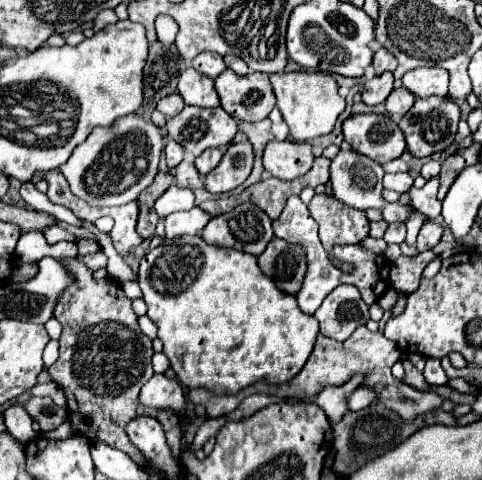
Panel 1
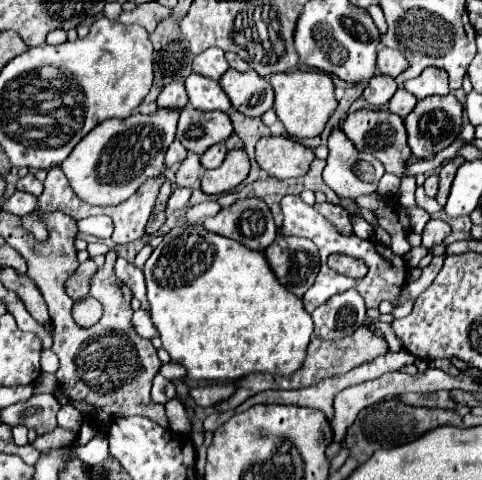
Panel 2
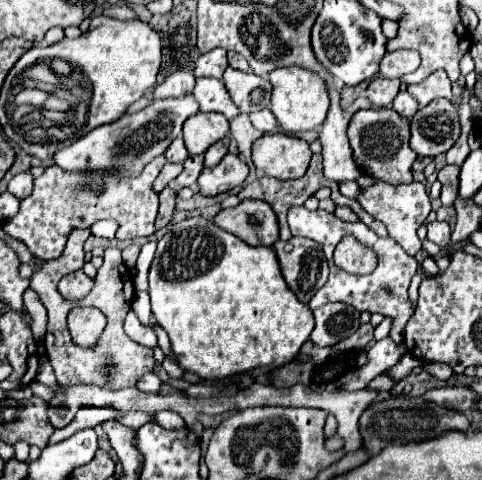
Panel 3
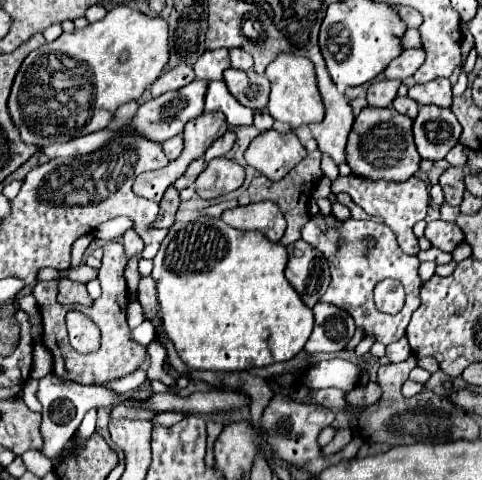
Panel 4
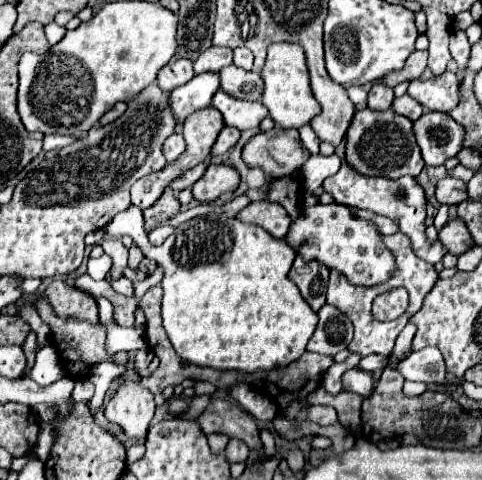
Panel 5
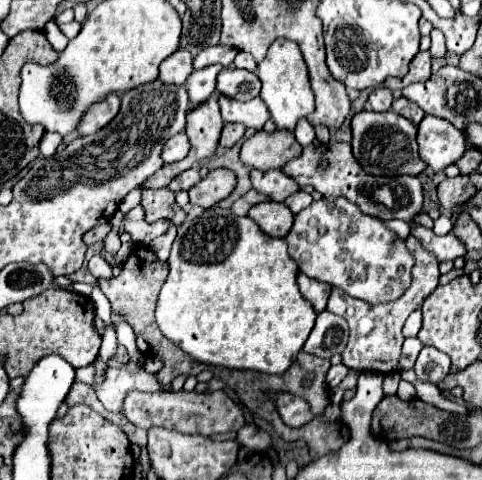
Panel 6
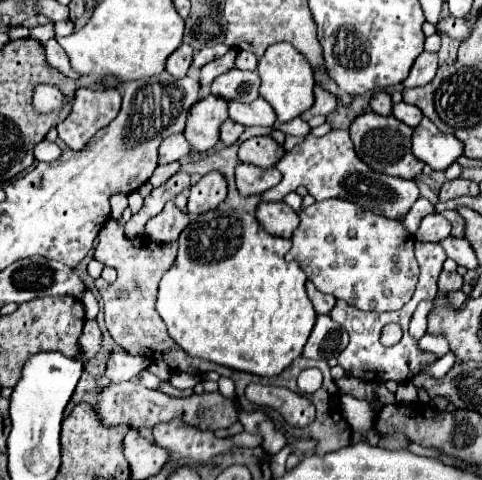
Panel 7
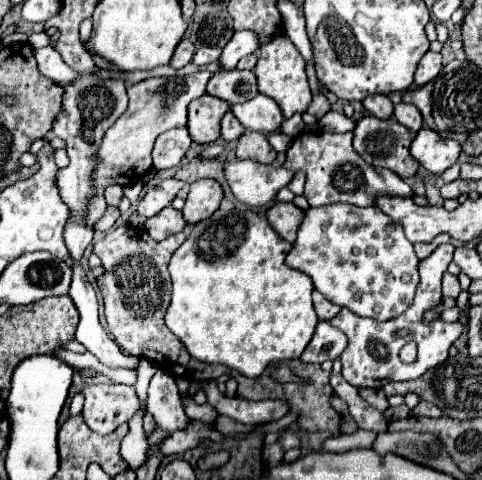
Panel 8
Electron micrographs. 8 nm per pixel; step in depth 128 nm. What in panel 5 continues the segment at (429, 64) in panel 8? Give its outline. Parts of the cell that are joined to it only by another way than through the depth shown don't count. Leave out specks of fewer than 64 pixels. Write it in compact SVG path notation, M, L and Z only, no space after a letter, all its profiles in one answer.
M420 50L412 52L410 58L406 60L404 70L388 74L388 76L384 78L384 84L388 84L388 86L394 88L394 86L400 84L400 82L412 82L412 80L418 80L418 78L422 76L422 72L426 70L426 60L428 60L428 52L420 52Z

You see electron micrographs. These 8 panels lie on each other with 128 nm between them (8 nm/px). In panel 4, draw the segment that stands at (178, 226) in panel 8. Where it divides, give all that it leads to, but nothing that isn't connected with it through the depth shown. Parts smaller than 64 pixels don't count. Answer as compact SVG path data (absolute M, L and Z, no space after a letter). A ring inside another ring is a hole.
M168 188L162 202L160 202L160 210L158 212L158 218L152 228L166 227L169 229L175 222L176 210L178 210L178 204L180 204L180 196L178 196L178 190L176 188ZM133 256L128 260L124 271L124 278L127 283L127 288L130 294L137 294L138 285L141 278L141 275L138 271L138 261L140 256Z

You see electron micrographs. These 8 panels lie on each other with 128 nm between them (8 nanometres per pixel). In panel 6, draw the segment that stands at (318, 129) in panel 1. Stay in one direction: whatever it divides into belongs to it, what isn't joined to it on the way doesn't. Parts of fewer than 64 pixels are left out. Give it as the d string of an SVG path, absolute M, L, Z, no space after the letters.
M284 38L276 40L270 46L266 58L258 64L256 76L262 82L260 98L268 106L278 130L290 130L292 132L296 122L314 110L314 94L310 90L308 68L304 64L304 58L302 58L298 44L294 44L292 40L284 40Z

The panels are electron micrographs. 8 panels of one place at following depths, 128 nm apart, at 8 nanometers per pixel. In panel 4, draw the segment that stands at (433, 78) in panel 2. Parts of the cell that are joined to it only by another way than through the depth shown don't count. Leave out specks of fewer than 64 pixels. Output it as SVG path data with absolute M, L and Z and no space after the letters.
M438 78L426 84L416 84L408 90L408 96L416 100L420 106L434 104L448 108L452 104L452 84L448 78Z

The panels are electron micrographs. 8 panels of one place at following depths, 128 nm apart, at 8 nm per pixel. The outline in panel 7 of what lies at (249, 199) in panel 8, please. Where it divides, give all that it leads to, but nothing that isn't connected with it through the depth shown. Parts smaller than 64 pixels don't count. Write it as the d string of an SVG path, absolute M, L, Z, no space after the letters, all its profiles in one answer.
M240 162L236 166L236 188L240 196L260 196L282 180L280 172L272 168L260 168L254 164Z

